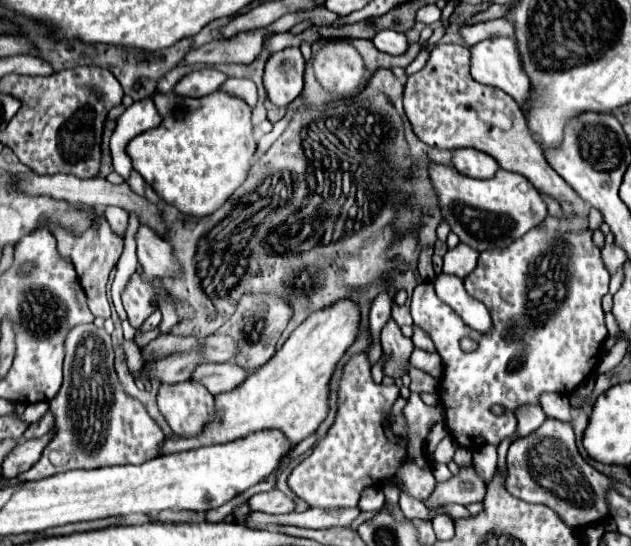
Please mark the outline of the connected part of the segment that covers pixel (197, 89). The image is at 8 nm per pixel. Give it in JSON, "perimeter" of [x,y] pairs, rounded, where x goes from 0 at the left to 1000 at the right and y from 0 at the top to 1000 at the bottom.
{"perimeter":[[[341,125],[309,128],[309,132],[296,136],[296,139],[277,158],[277,172],[303,176],[303,179],[319,179],[319,176],[328,176],[328,172],[347,165],[357,147],[360,147],[360,136],[353,136],[353,132],[341,128]]]}

